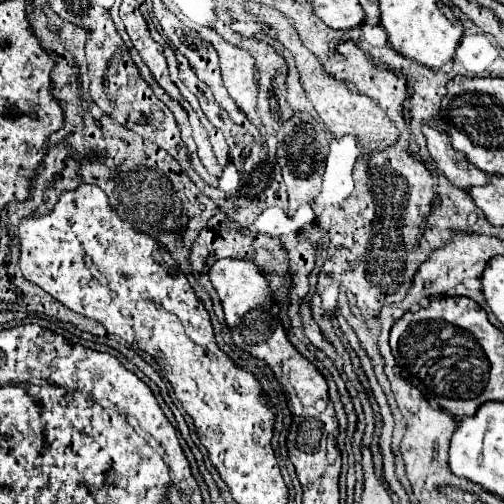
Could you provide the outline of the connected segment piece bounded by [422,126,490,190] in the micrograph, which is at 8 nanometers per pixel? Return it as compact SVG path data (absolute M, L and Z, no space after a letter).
M424 126L422 128L428 138L428 150L430 156L436 160L438 168L444 172L444 176L458 188L468 190L472 186L484 186L490 182L488 174L478 170L474 164L466 160L464 152L458 152L452 148L450 138L442 132L436 132L434 128Z

